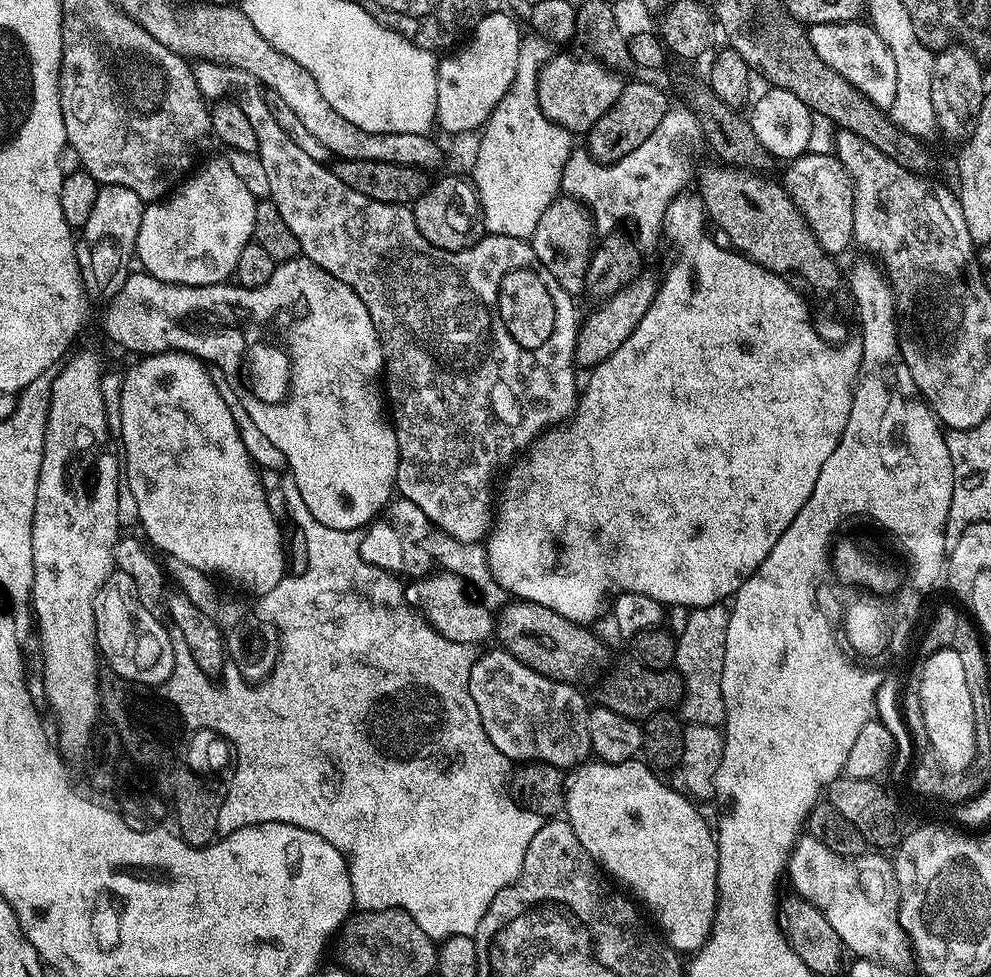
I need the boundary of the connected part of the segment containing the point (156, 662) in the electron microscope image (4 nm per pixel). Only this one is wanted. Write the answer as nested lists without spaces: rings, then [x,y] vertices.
[[[114,570],[106,582],[102,582],[102,590],[94,598],[94,622],[96,623],[96,646],[101,657],[108,659],[108,664],[115,675],[124,680],[133,680],[136,684],[149,686],[167,685],[170,674],[174,670],[174,650],[169,629],[159,624],[157,613],[138,598],[134,578],[130,574]]]

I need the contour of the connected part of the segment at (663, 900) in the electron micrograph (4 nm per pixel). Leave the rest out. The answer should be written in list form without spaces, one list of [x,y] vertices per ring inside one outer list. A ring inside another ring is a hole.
[[[640,758],[617,764],[585,762],[571,769],[567,777],[564,812],[578,842],[586,846],[588,853],[613,881],[621,880],[625,884],[623,887],[637,900],[661,910],[676,908],[676,941],[685,954],[696,954],[708,940],[716,917],[716,837],[713,829],[708,829],[703,814],[695,808],[697,805],[683,791],[675,792],[659,778],[661,777]]]

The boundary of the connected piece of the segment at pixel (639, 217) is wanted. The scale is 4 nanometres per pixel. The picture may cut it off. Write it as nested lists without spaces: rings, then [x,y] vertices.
[[[673,101],[650,137],[614,164],[600,164],[585,147],[575,147],[563,167],[561,191],[587,206],[599,233],[613,233],[624,218],[631,218],[636,228],[635,247],[651,256],[663,237],[669,204],[687,189],[690,162],[681,151],[697,128],[696,115],[688,104]]]

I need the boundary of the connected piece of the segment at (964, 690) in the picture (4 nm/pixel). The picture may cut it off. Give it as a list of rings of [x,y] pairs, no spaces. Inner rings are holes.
[[[941,649],[922,661],[916,689],[921,704],[921,716],[926,729],[935,740],[931,751],[944,763],[947,771],[965,769],[975,758],[974,708],[965,679],[963,656],[952,649]]]

